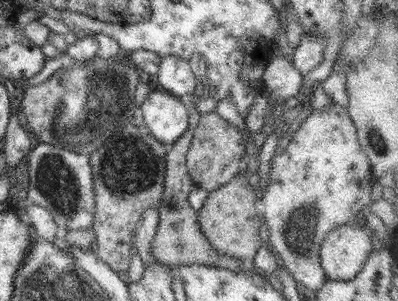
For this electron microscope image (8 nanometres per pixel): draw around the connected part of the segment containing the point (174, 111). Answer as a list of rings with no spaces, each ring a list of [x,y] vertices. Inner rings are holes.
[[[151,90],[142,104],[144,129],[160,142],[173,143],[188,128],[188,111],[184,99],[168,92]]]

